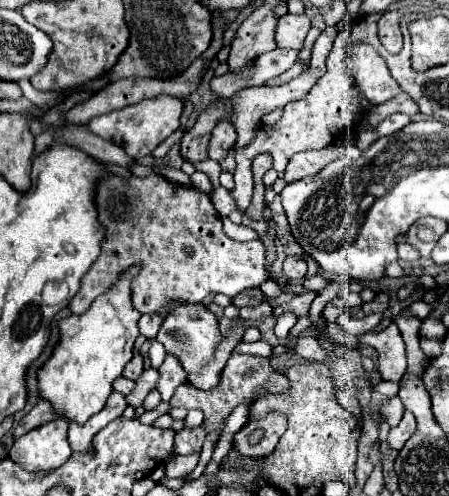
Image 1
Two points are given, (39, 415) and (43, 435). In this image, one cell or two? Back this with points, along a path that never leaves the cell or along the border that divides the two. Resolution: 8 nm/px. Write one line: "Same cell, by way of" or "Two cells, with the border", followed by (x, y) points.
Two cells, with the border (16, 439), (27, 434), (30, 430), (46, 424), (46, 422), (55, 420), (57, 417)

